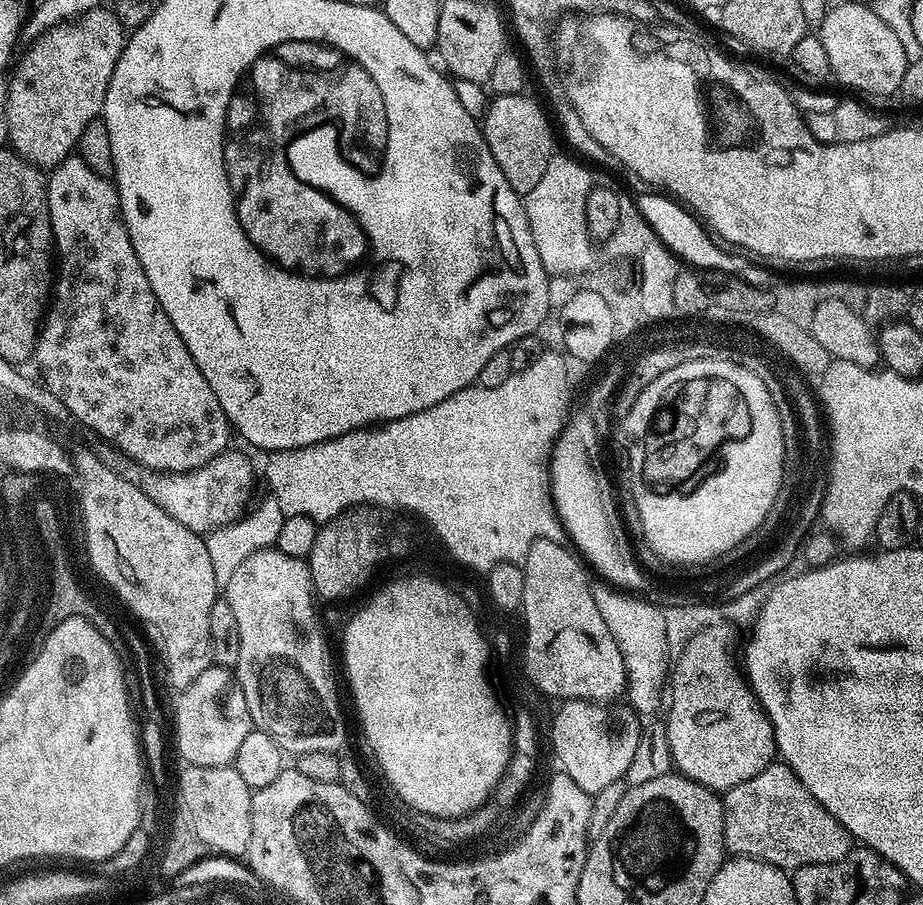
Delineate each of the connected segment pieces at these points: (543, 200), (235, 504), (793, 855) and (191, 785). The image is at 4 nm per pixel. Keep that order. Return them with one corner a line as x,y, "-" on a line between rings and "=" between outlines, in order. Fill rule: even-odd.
553,155
538,186
534,186
534,190
530,190
530,194
523,197
526,218
534,234
534,246
538,246
538,254
547,267
552,270
557,268
556,272
560,274
567,269
587,268
589,261
592,261
591,251
596,245
592,233
588,230
586,218
586,204
594,181
575,155
567,155
=
225,450
215,456
209,464
196,468
193,472
172,472
161,474
149,472
139,466
129,467
126,475
135,482
170,518
182,522
191,532
209,534
217,528
239,521
246,512
252,496
256,476
252,464
240,452
=
773,762
768,765
768,769
765,772
760,772
754,778
750,778
738,786
727,789
727,791
723,793
722,803
724,806
724,846
733,857
749,856
755,860
765,860
766,863
773,864
785,870
795,870
807,864
829,864
830,862
838,862
854,846
852,836
844,829
842,822
838,822
838,818
834,818
834,814
827,812
826,809
805,790
803,782
798,780
791,768
783,762
-
791,792
792,800
784,800
=
184,764
179,769
181,781
182,802
186,807
188,819
192,819
193,827
198,838
216,844
213,849
220,856
240,858
245,855
250,839
250,818
253,789
242,782
242,774
238,774
235,766
198,766
197,764

